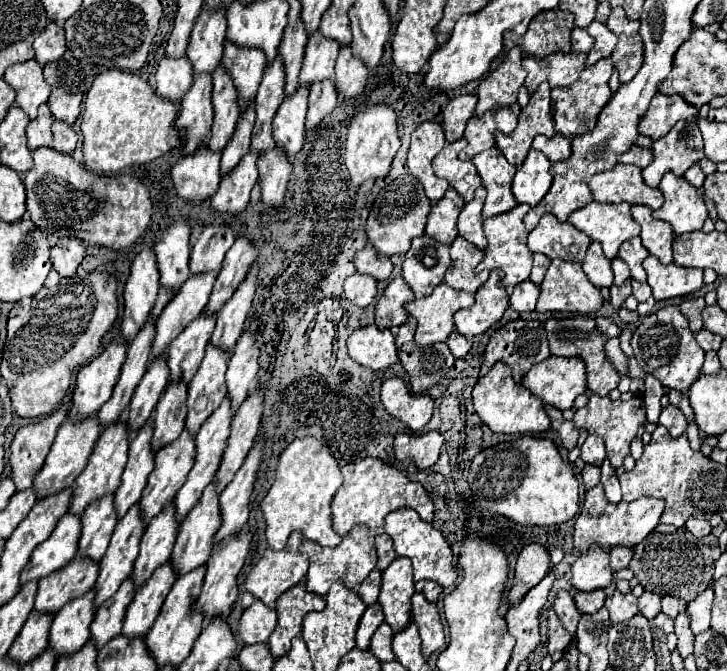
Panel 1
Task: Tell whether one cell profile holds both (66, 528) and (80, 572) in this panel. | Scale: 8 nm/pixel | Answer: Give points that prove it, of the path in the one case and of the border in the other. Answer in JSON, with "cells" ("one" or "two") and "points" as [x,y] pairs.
{"cells":"two","points":[[38,581],[41,580],[41,578],[50,577],[51,574],[54,574],[55,572],[62,570],[65,566],[68,566],[71,560],[77,559]]}

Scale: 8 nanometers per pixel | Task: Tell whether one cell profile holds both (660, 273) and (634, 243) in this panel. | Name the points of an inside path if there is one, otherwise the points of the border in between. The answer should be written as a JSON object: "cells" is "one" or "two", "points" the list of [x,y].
{"cells":"two","points":[[646,283],[648,276],[645,272],[645,269],[643,268],[642,263],[650,255]]}

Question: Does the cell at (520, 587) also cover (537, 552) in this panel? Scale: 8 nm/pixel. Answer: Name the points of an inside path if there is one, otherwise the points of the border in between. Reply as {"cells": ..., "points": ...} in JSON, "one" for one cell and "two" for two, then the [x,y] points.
{"cells":"one","points":[[525,570]]}

